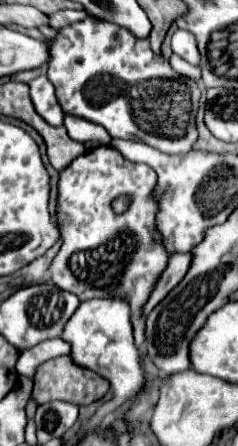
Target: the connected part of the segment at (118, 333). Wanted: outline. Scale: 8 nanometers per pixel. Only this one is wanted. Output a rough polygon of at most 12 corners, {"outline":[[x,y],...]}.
{"outline":[[124,300],[82,302],[60,338],[104,376],[114,412],[144,370]]}

